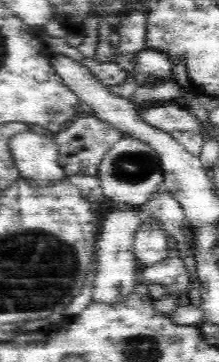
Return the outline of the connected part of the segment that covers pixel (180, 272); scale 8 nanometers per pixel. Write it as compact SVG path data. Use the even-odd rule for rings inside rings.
M171 240L168 256L162 262L158 262L157 266L146 267L139 272L139 282L147 285L160 284L166 290L165 294L176 296L176 294L182 294L191 281L183 258L180 257L178 249L172 247L173 244L176 243Z

